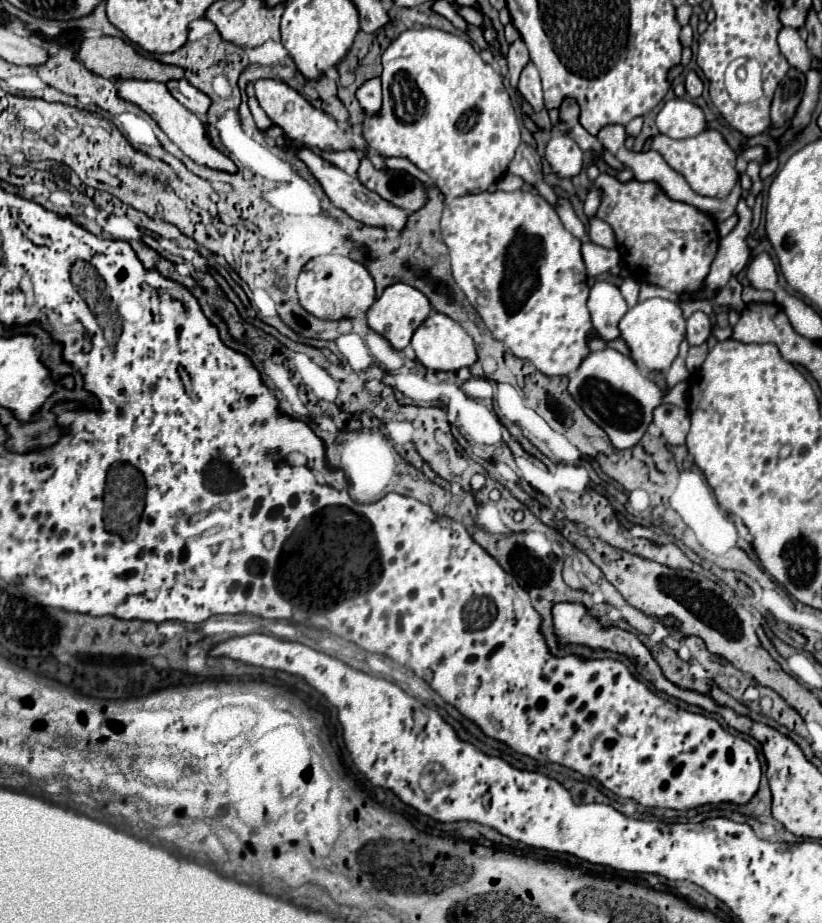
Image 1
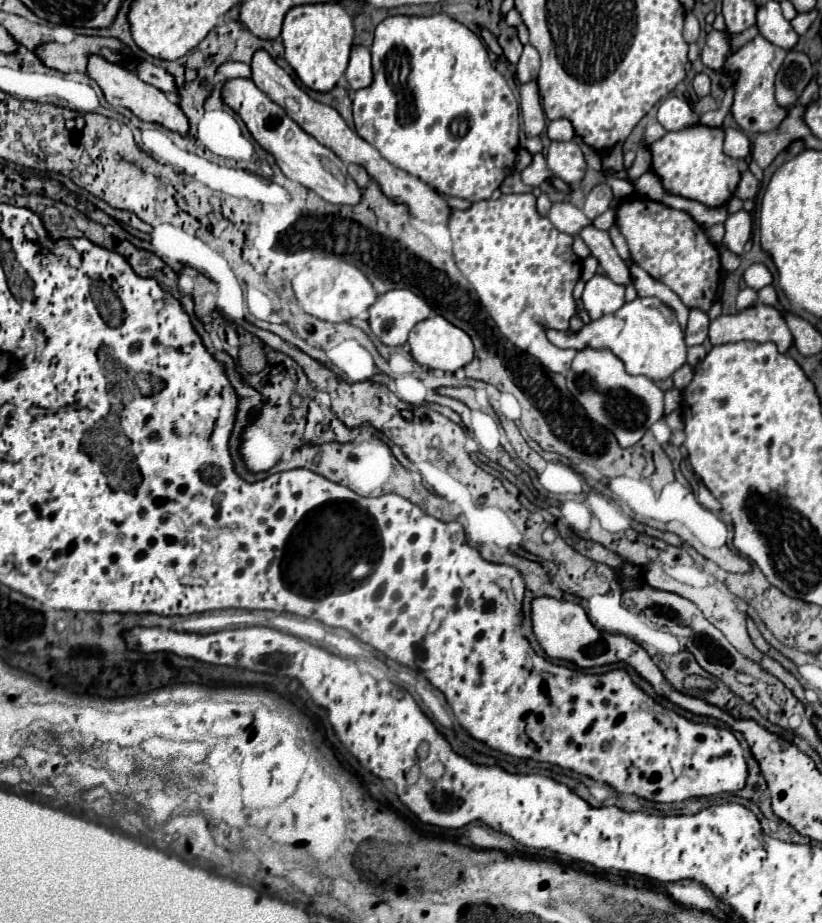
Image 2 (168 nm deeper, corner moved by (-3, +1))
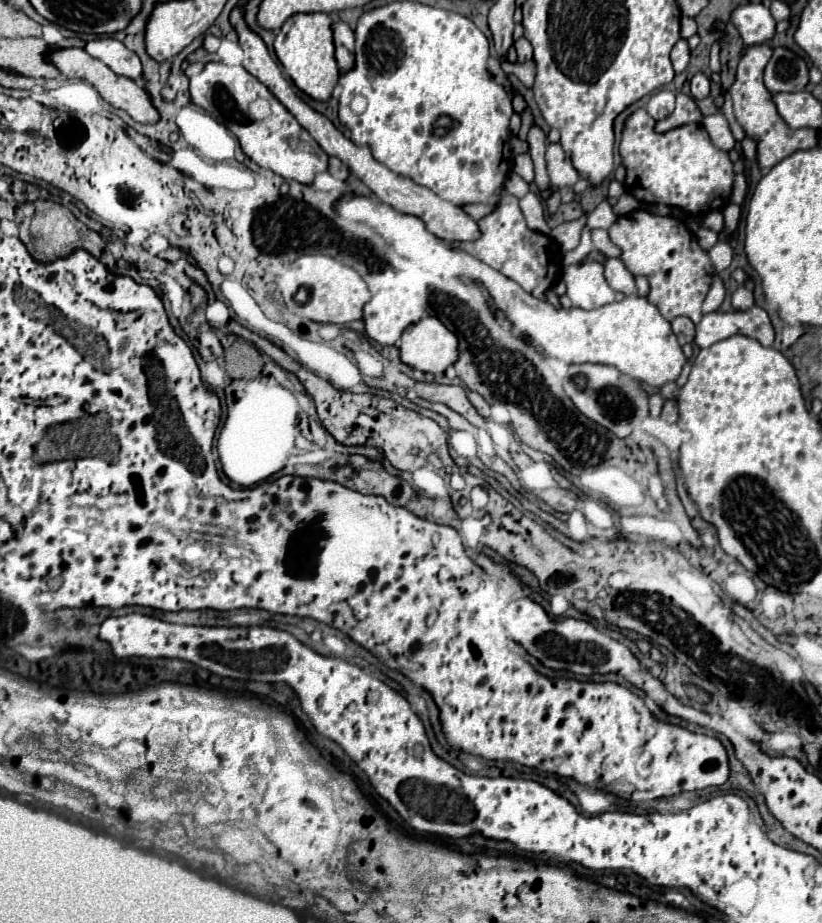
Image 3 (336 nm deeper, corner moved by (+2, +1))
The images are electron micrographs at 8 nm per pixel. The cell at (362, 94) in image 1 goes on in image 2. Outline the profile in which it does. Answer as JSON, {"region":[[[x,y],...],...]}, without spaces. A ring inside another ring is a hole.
{"region":[[[354,47],[350,55],[350,63],[346,69],[346,79],[354,91],[368,87],[372,83],[372,57],[370,49]]]}

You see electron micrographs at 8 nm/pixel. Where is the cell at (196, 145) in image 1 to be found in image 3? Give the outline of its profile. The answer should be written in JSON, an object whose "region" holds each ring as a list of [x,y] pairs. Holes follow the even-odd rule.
{"region":[[[67,47],[67,49],[53,49],[45,55],[47,63],[51,63],[53,67],[59,69],[59,73],[67,79],[85,79],[89,81],[99,93],[101,97],[111,103],[113,107],[117,109],[123,109],[127,111],[135,121],[139,123],[155,123],[159,121],[159,113],[155,111],[155,107],[151,105],[151,99],[147,95],[147,91],[137,85],[133,79],[127,79],[127,77],[121,77],[121,75],[115,75],[105,63],[101,63],[99,59],[93,59],[91,55],[87,55],[83,49],[77,49],[77,47]]]}

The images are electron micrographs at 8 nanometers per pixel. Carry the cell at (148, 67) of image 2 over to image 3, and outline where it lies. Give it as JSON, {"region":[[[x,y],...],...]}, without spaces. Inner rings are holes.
{"region":[[[113,37],[87,41],[85,51],[91,57],[103,61],[117,75],[123,75],[123,77],[129,77],[129,79],[139,79],[141,77],[139,57],[131,49],[127,49],[121,41],[117,41]]]}

